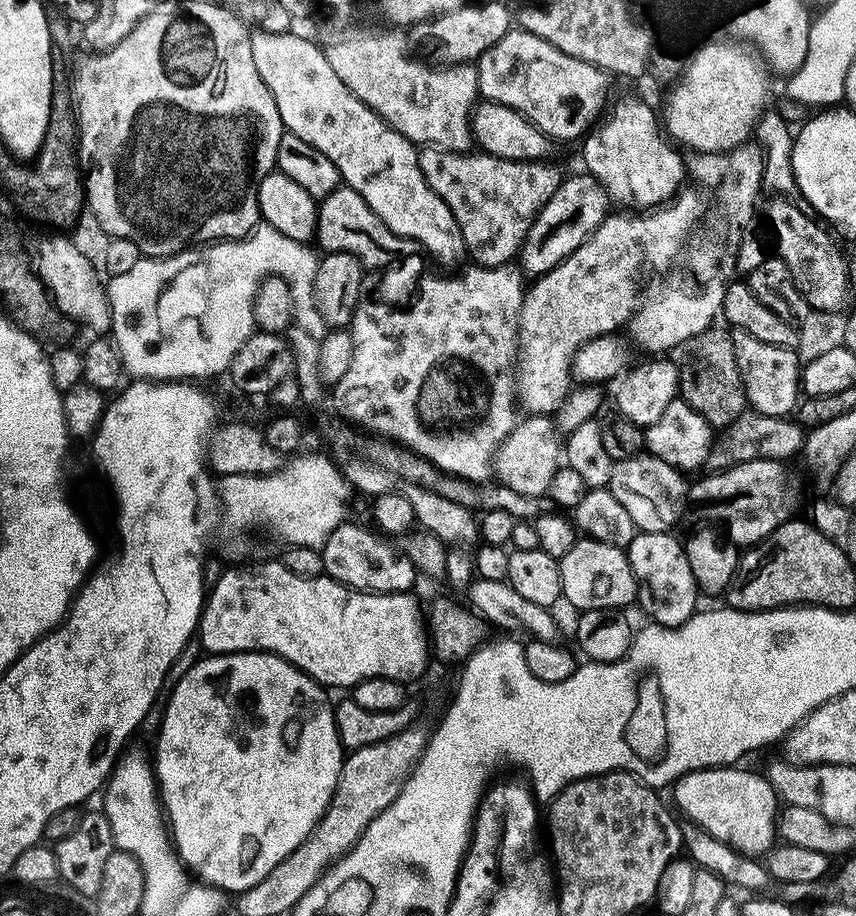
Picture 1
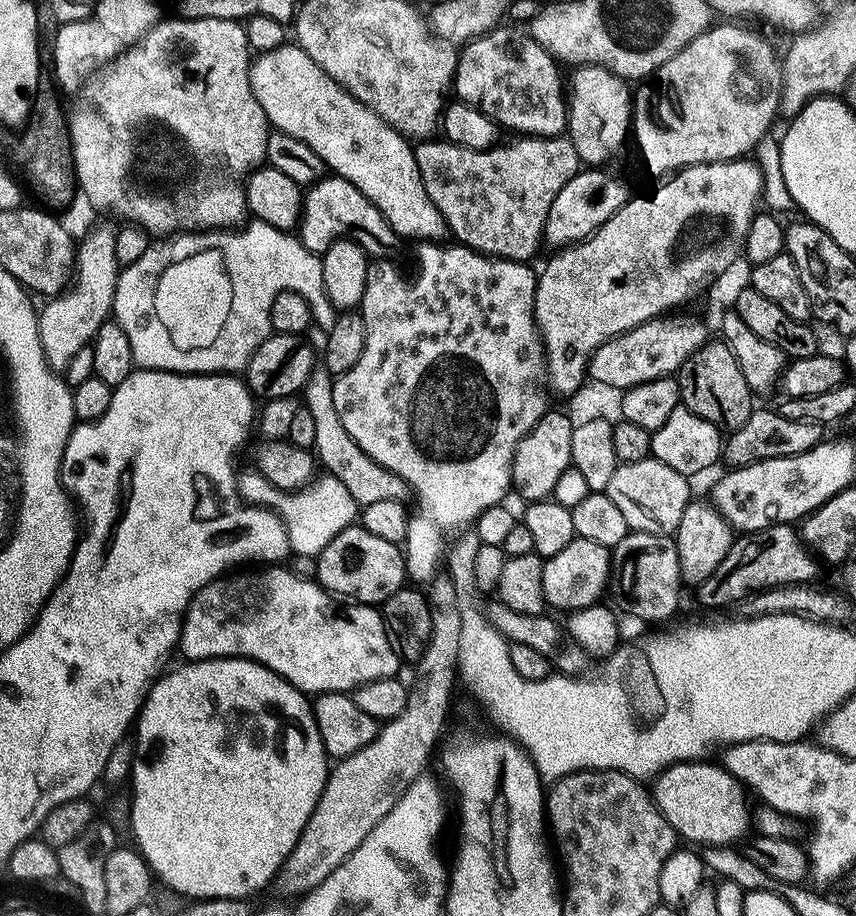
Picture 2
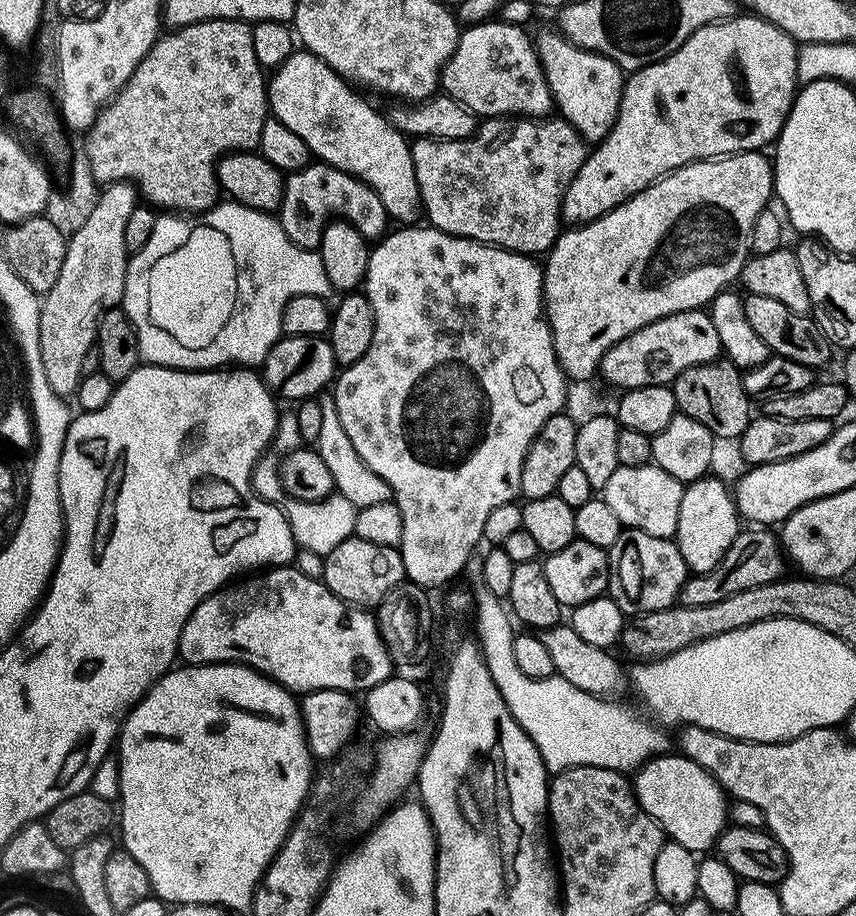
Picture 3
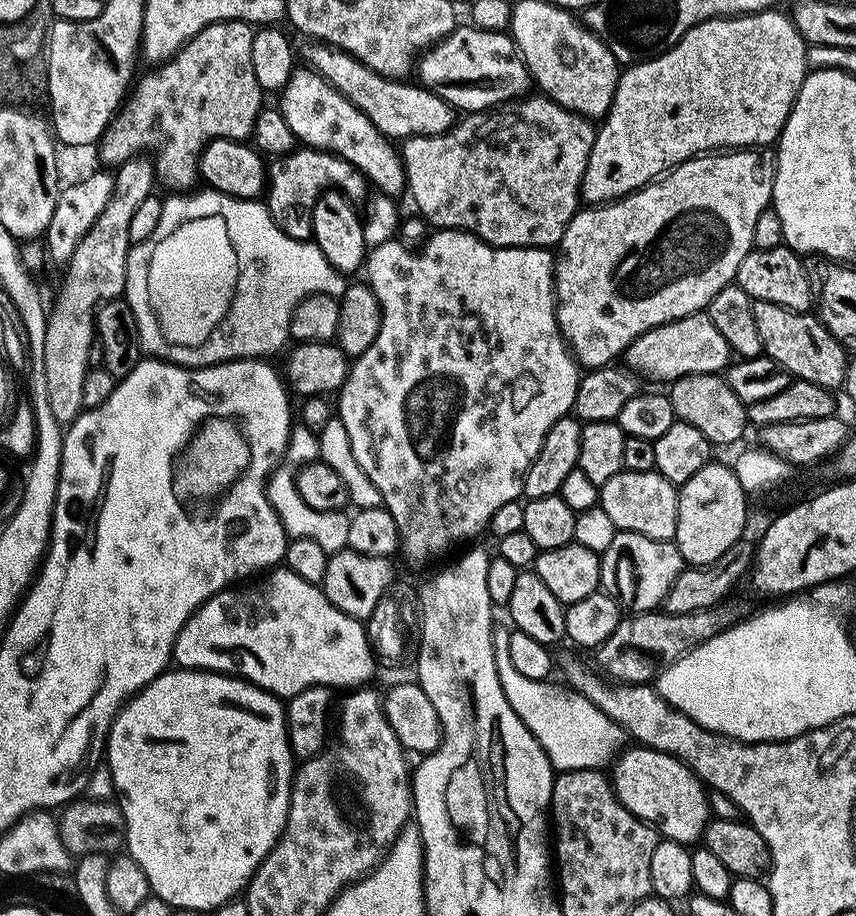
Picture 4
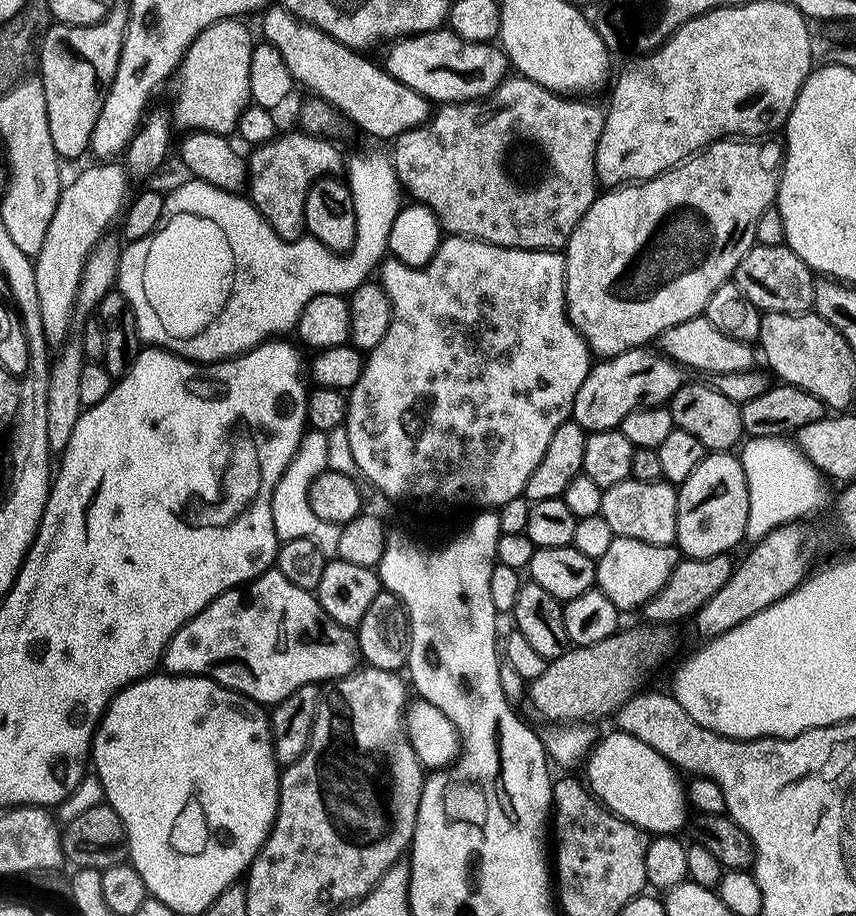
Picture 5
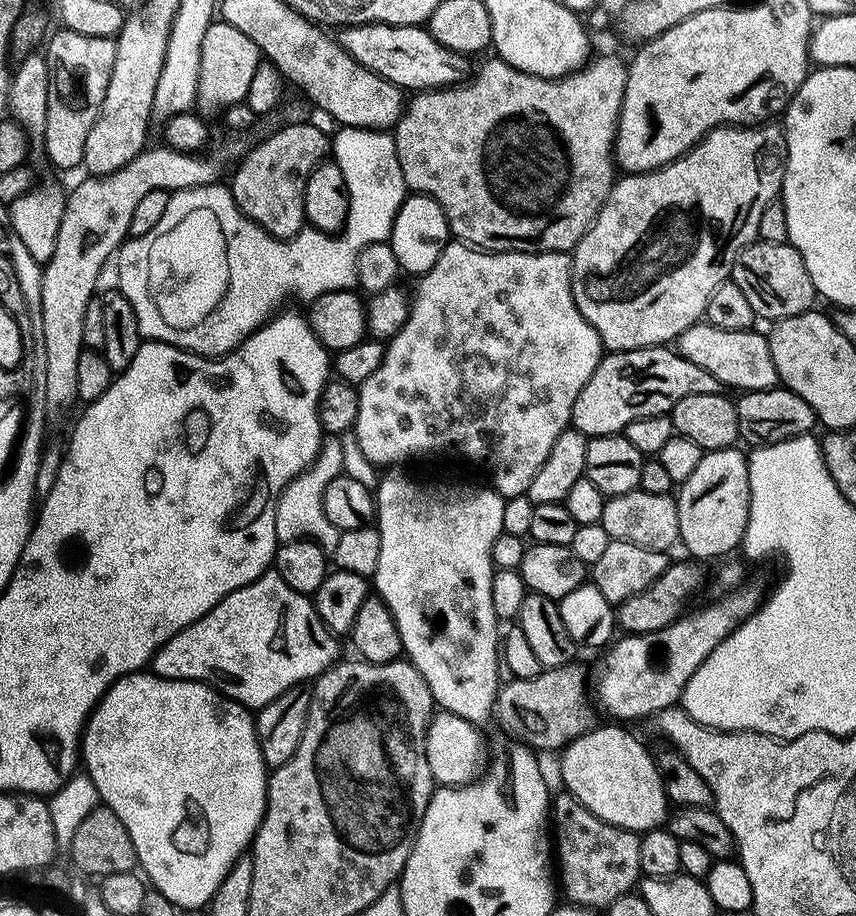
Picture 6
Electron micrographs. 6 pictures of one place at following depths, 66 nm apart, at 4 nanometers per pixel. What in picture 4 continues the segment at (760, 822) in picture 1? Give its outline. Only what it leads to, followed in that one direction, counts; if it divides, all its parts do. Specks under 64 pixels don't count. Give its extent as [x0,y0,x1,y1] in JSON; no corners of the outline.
[611,747,710,846]

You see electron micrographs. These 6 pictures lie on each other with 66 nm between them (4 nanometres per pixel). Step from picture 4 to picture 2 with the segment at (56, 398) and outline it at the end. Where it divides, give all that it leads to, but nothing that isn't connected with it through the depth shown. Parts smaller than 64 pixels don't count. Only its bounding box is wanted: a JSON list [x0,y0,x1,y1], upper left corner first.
[37,222,122,372]

